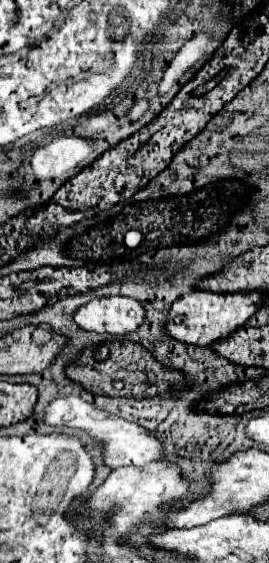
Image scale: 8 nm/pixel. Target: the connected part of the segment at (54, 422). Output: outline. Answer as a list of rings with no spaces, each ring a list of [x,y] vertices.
[[[59,396],[55,398],[45,412],[45,422],[51,426],[73,426],[73,428],[81,428],[87,430],[89,434],[93,434],[99,442],[103,442],[105,446],[105,464],[109,468],[121,468],[121,466],[145,466],[149,462],[157,462],[163,458],[163,442],[151,434],[147,428],[133,424],[125,418],[107,414],[105,410],[99,410],[97,406],[93,406],[91,402],[85,402],[79,396]]]

